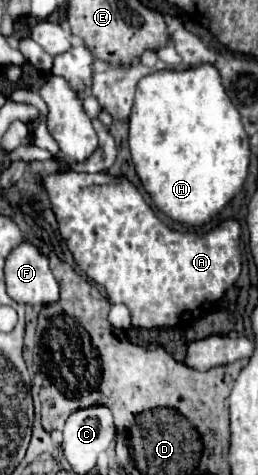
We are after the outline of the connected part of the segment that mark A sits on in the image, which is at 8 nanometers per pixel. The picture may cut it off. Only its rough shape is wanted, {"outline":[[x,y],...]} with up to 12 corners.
{"outline":[[126,176],[46,178],[76,264],[170,328],[242,270],[234,218],[168,228]]}

